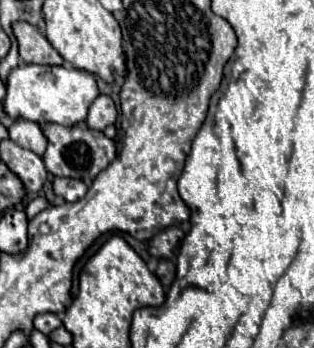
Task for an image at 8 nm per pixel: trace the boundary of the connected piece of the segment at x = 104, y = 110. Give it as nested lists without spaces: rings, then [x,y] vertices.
[[[100,94],[92,102],[92,106],[88,110],[86,124],[90,128],[94,128],[94,130],[104,130],[106,126],[110,126],[110,124],[116,122],[116,116],[118,116],[118,112],[116,112],[116,106],[114,106],[112,98],[106,96],[106,94]]]

